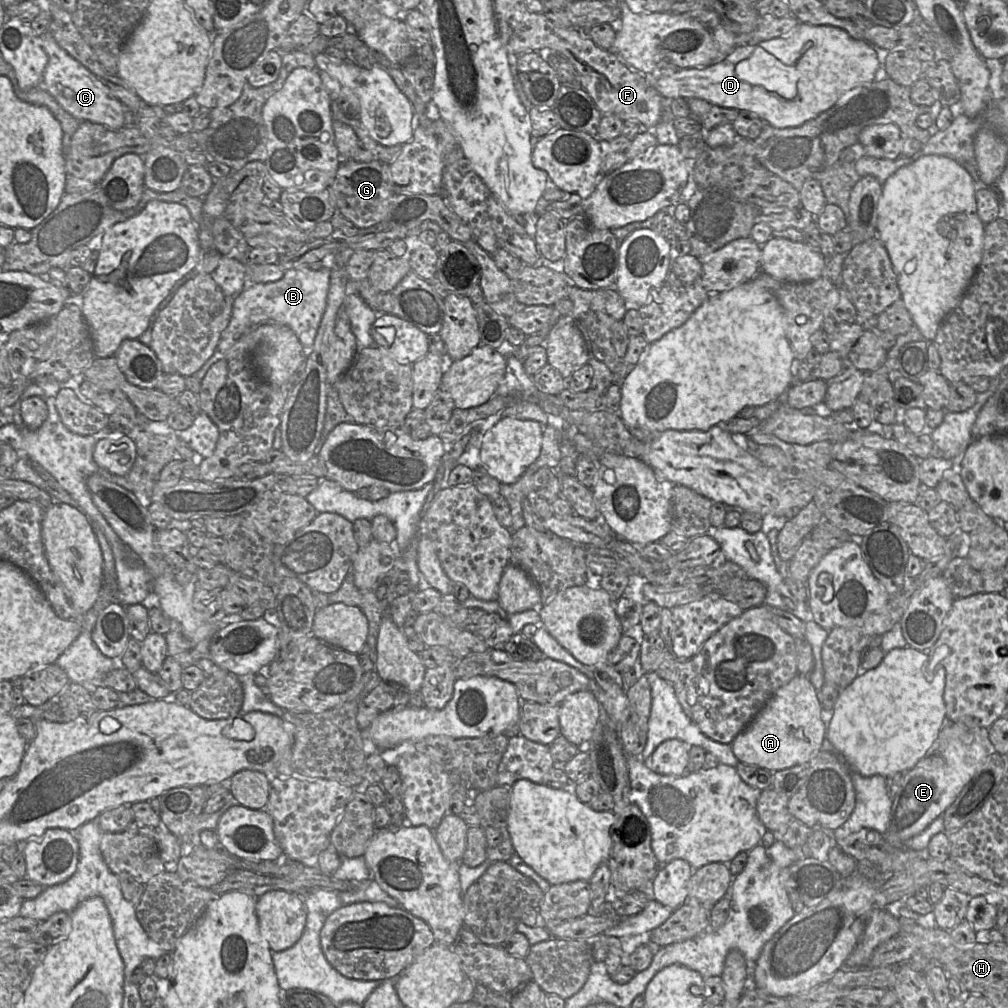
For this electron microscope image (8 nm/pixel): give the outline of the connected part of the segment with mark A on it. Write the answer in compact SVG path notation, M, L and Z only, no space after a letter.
M796 674L765 703L735 737L731 747L738 761L776 772L810 762L822 749L832 711L824 711L808 676Z

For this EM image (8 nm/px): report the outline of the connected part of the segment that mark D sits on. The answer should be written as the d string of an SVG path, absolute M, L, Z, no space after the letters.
M798 23L786 36L757 45L737 46L725 58L707 67L658 67L644 76L664 99L702 99L722 108L753 113L764 123L783 129L803 125L831 108L843 95L869 85L879 69L877 53L866 40L856 40L834 26Z

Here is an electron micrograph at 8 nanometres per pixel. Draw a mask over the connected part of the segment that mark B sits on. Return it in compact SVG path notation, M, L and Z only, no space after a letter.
M303 266L287 270L283 277L275 282L247 283L241 293L234 298L229 323L222 332L215 351L194 376L202 381L211 365L223 357L244 332L263 323L290 327L302 344L305 357L308 357L326 310L330 277L331 270L327 267L313 270Z

